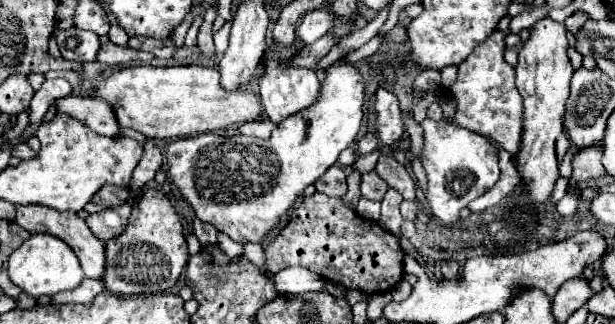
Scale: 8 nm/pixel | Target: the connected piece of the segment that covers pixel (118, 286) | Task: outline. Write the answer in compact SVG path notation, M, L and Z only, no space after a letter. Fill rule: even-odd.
M148 189L140 203L132 209L124 233L106 243L104 283L110 293L120 297L162 293L176 285L186 263L188 247L176 209L164 193L158 189Z

